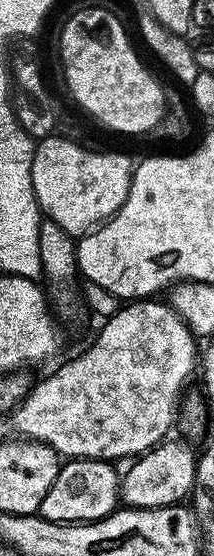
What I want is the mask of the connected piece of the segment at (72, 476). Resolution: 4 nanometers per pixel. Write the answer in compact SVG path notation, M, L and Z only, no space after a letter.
M71 459L62 462L59 473L43 497L39 514L56 523L90 523L118 510L122 476L104 459Z

